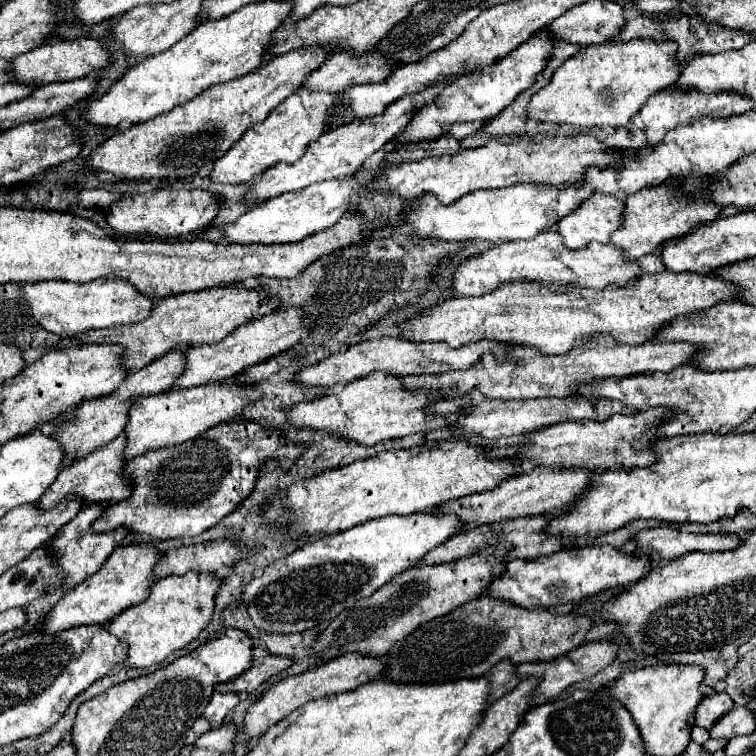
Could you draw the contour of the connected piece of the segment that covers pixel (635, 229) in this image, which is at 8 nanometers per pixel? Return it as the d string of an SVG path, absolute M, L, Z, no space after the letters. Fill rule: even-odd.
M669 183L657 185L657 187L645 187L639 193L627 195L627 199L623 201L623 221L621 221L621 227L611 233L611 243L621 249L625 259L635 261L643 255L653 253L665 241L683 237L691 233L691 229L695 229L697 225L715 221L719 217L719 211L721 207L713 203L677 201Z

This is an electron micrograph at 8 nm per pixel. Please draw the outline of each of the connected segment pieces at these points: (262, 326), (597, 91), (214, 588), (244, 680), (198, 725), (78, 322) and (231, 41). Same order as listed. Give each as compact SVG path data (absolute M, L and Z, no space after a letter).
M289 309L289 311L275 311L269 315L263 315L261 319L255 319L251 323L245 323L237 327L233 333L229 333L223 341L215 345L197 345L189 347L185 351L185 369L183 373L175 379L171 389L187 389L187 387L199 387L211 381L223 381L229 379L243 369L257 365L261 361L267 361L281 351L287 351L293 347L299 339L307 337L303 333L303 317L299 309Z
M629 41L627 45L589 45L585 53L577 53L577 57L565 61L553 73L553 79L531 97L527 119L590 129L595 125L605 127L605 109L609 109L609 127L627 125L645 101L653 93L671 87L675 77L679 77L675 43Z
M185 573L179 577L175 575L169 579L159 579L153 583L151 593L143 603L125 609L109 623L105 623L105 631L119 637L121 641L127 641L129 645L123 667L151 667L155 663L161 663L173 651L183 649L187 643L191 643L211 621L215 605L213 599L219 591L219 585L221 581L211 573Z
M267 655L267 657L257 657L253 659L251 667L241 673L239 677L227 681L227 683L219 683L215 687L215 691L219 693L227 693L227 691L245 691L245 693L253 693L259 685L263 685L265 681L269 681L275 673L287 669L293 661L289 657L275 657L275 655Z
M199 717L195 723L193 723L193 727L191 727L191 731L187 733L187 745L193 745L203 733L207 733L211 729L211 725L209 725L209 721L205 719L205 717Z
M103 277L89 283L37 281L37 283L23 283L21 289L33 319L45 331L51 331L63 339L89 329L103 329L103 327L141 321L143 317L149 317L153 305L153 299L141 295L133 285L119 281L115 277Z
M265 1L263 5L247 5L227 17L221 17L219 21L197 25L165 53L143 59L135 67L127 69L127 73L117 79L105 95L89 99L81 119L99 127L123 129L171 111L175 105L197 97L215 83L247 75L263 63L259 61L259 57L263 57L263 45L271 41L271 33L279 27L283 17L287 17L287 5L279 5L279 1Z

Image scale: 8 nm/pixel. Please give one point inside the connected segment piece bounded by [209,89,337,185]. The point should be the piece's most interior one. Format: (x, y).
(290, 127)

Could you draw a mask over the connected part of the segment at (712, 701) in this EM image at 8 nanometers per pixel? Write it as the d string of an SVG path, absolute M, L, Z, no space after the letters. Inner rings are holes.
M715 693L701 699L701 703L695 709L695 725L709 729L723 713L727 713L733 707L733 701L727 693Z

